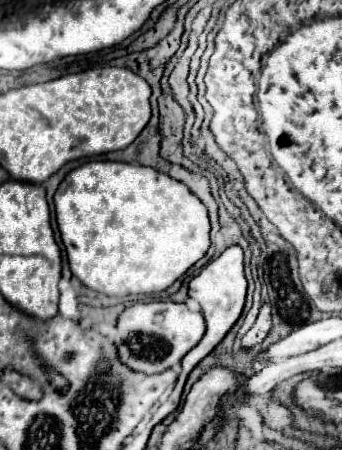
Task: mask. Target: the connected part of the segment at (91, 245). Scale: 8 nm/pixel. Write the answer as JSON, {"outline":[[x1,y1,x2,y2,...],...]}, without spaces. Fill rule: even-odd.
{"outline":[[88,162,60,182,54,204,72,274,106,296,162,292,210,246,206,206,184,184,146,166]]}

